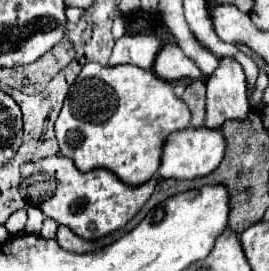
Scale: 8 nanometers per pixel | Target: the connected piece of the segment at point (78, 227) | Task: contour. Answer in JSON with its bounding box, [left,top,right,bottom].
[21,157,157,241]

